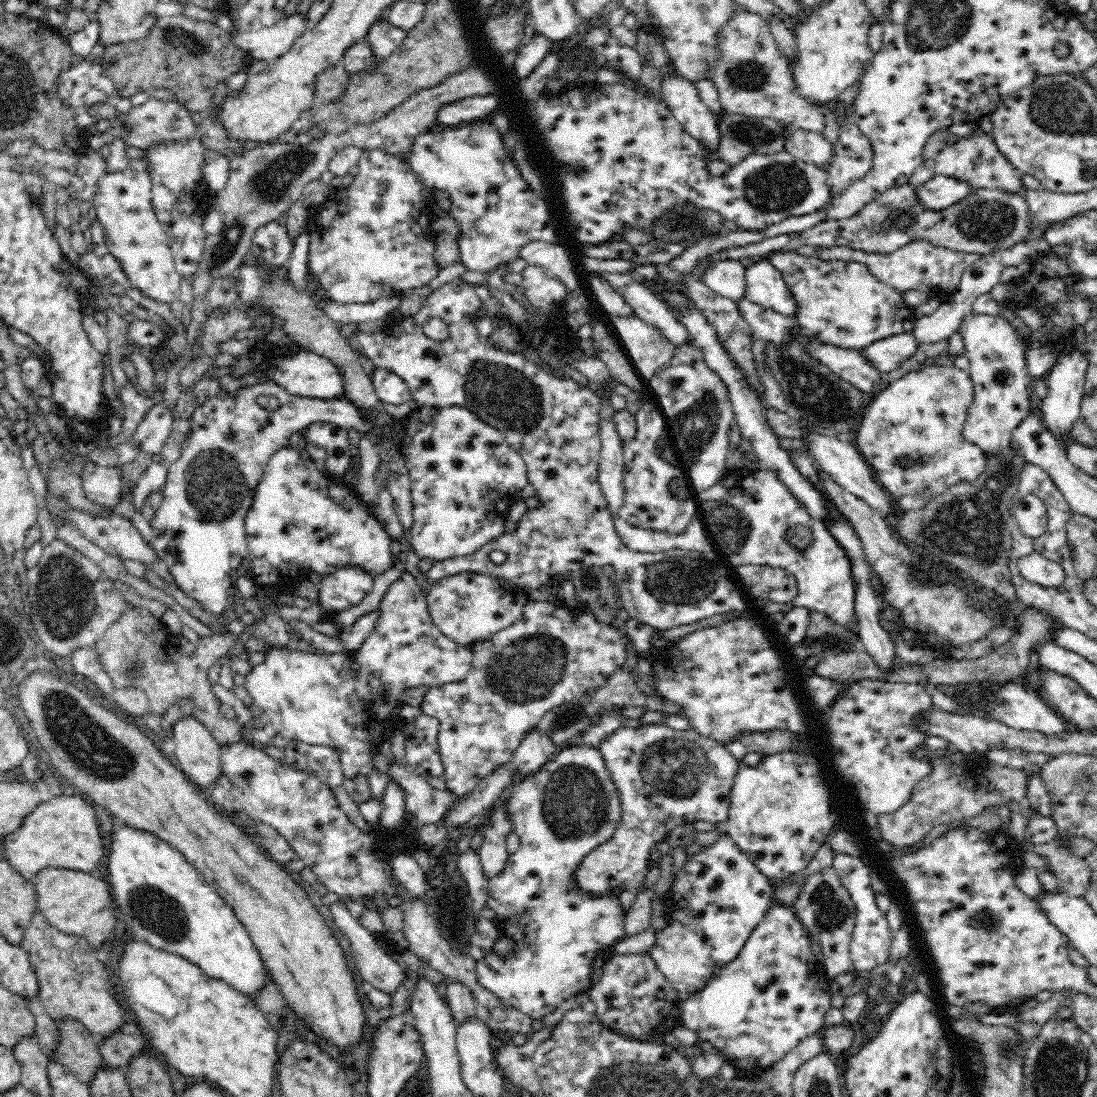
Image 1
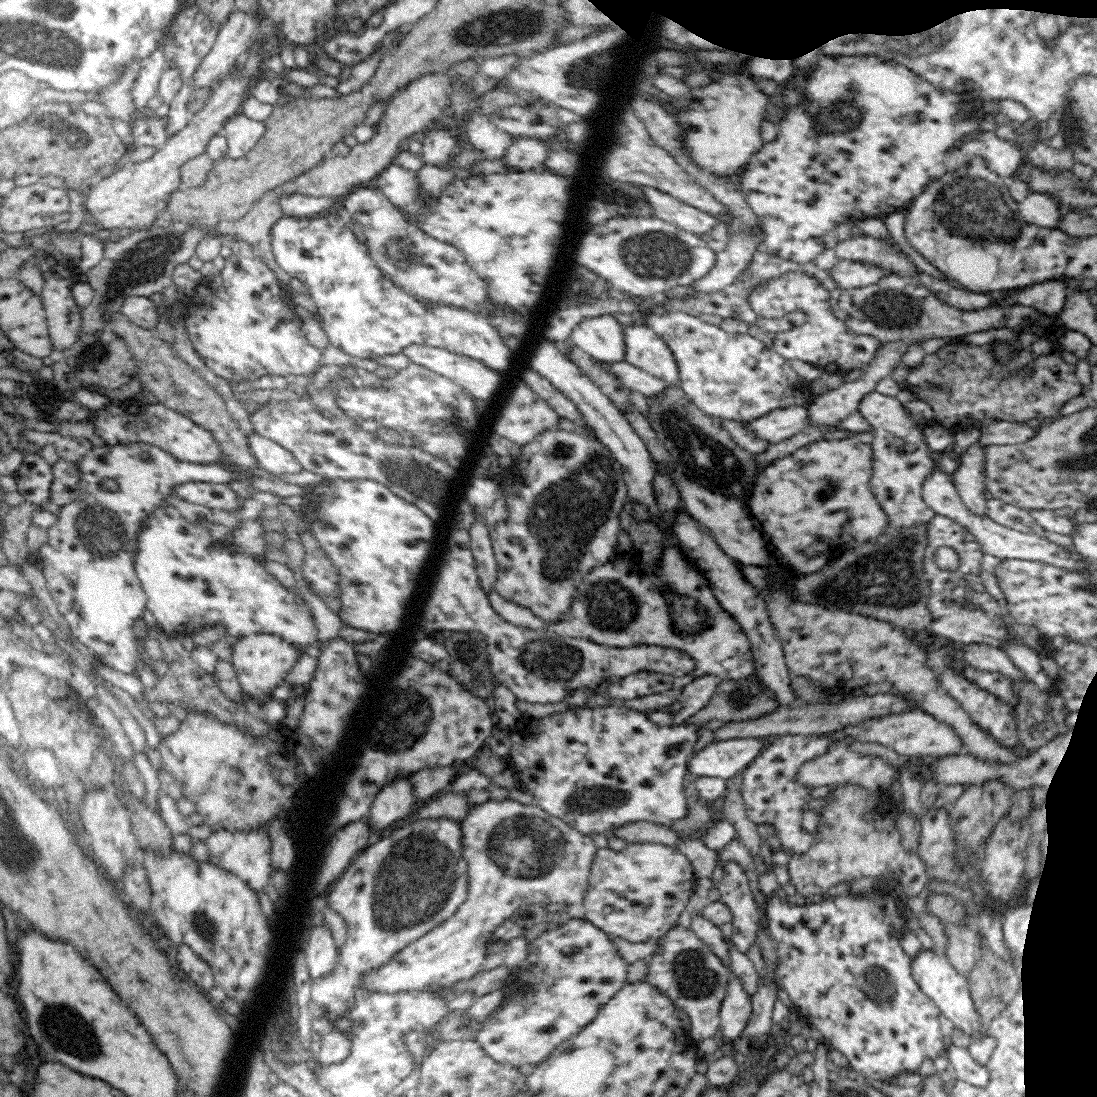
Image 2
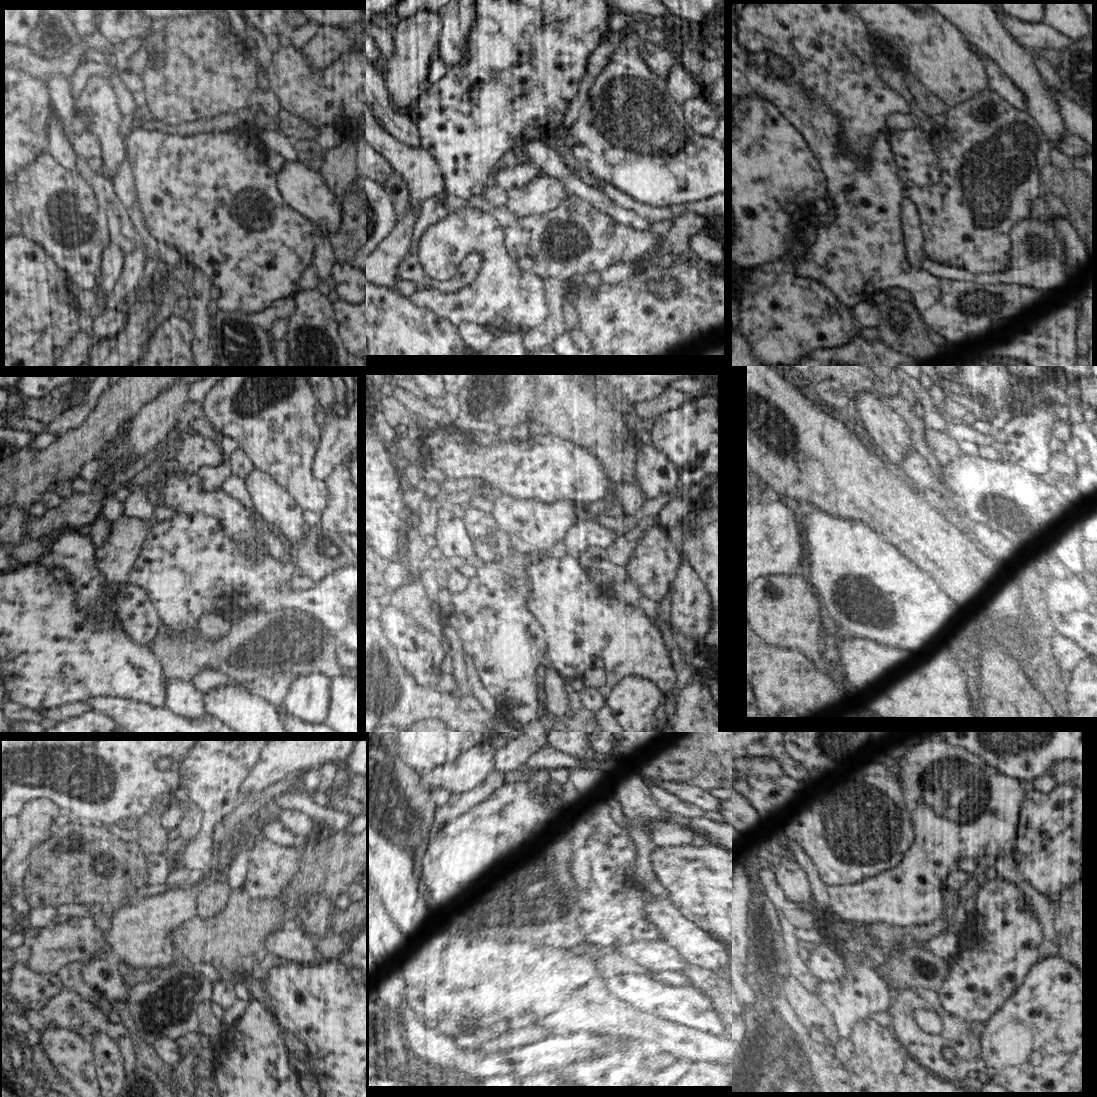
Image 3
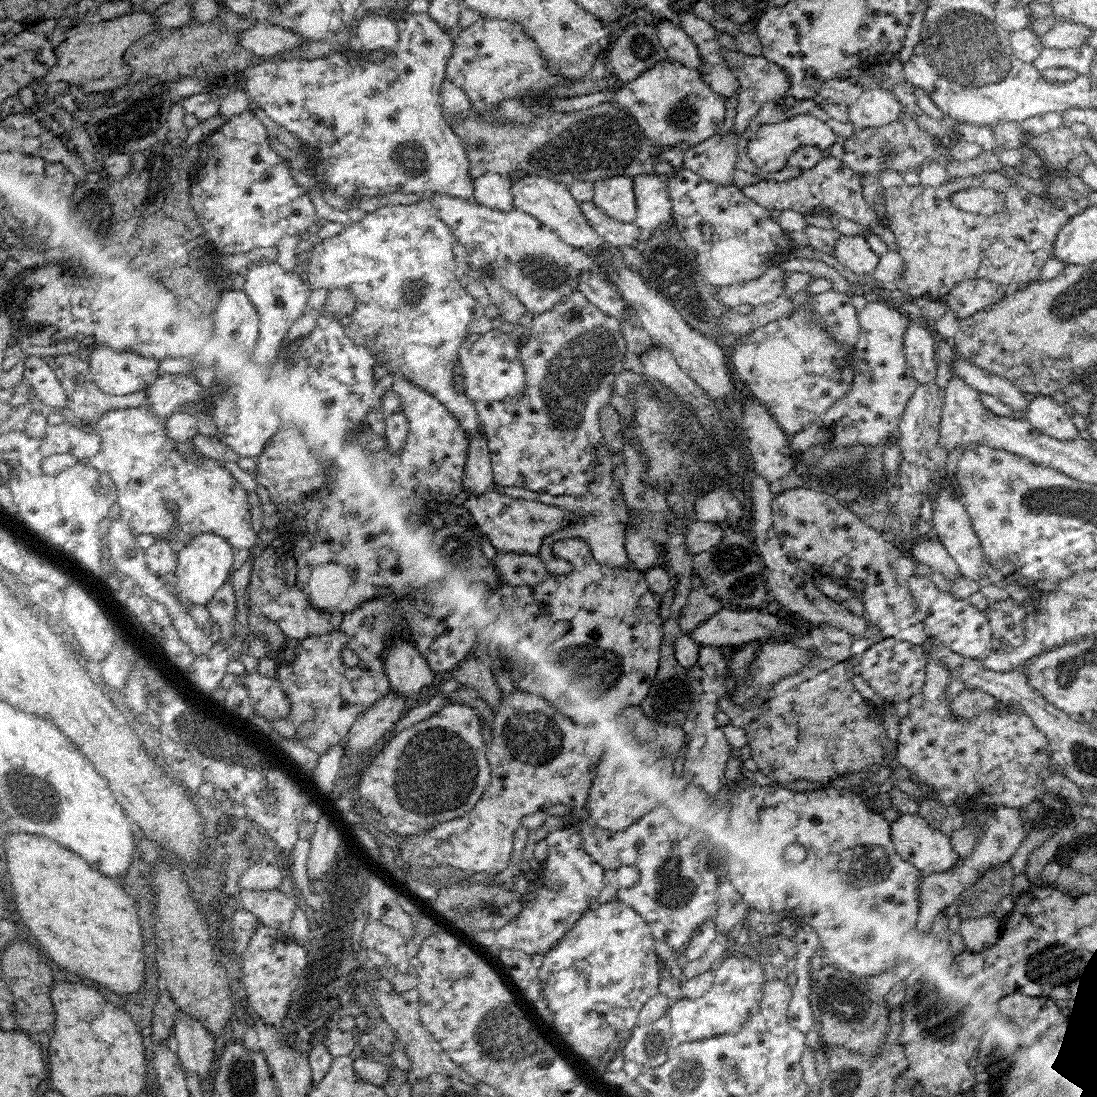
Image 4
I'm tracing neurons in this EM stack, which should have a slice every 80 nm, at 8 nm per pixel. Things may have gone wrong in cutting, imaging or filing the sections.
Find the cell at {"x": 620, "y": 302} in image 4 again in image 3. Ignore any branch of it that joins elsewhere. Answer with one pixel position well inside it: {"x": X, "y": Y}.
{"x": 998, "y": 81}

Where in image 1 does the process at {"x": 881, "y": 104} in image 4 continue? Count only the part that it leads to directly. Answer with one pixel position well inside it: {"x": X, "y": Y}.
{"x": 940, "y": 191}

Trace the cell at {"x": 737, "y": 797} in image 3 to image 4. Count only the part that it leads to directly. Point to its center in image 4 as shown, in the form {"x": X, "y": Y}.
{"x": 268, "y": 695}

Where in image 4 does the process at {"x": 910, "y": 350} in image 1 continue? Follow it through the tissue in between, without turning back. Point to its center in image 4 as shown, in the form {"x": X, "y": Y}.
{"x": 767, "y": 289}

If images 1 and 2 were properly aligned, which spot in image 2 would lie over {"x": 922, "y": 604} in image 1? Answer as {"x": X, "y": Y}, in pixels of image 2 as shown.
{"x": 833, "y": 653}

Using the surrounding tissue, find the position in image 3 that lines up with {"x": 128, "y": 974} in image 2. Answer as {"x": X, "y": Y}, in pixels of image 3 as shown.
{"x": 926, "y": 548}

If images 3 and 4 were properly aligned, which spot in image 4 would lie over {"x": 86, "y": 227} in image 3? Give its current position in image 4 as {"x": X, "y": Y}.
{"x": 688, "y": 889}

